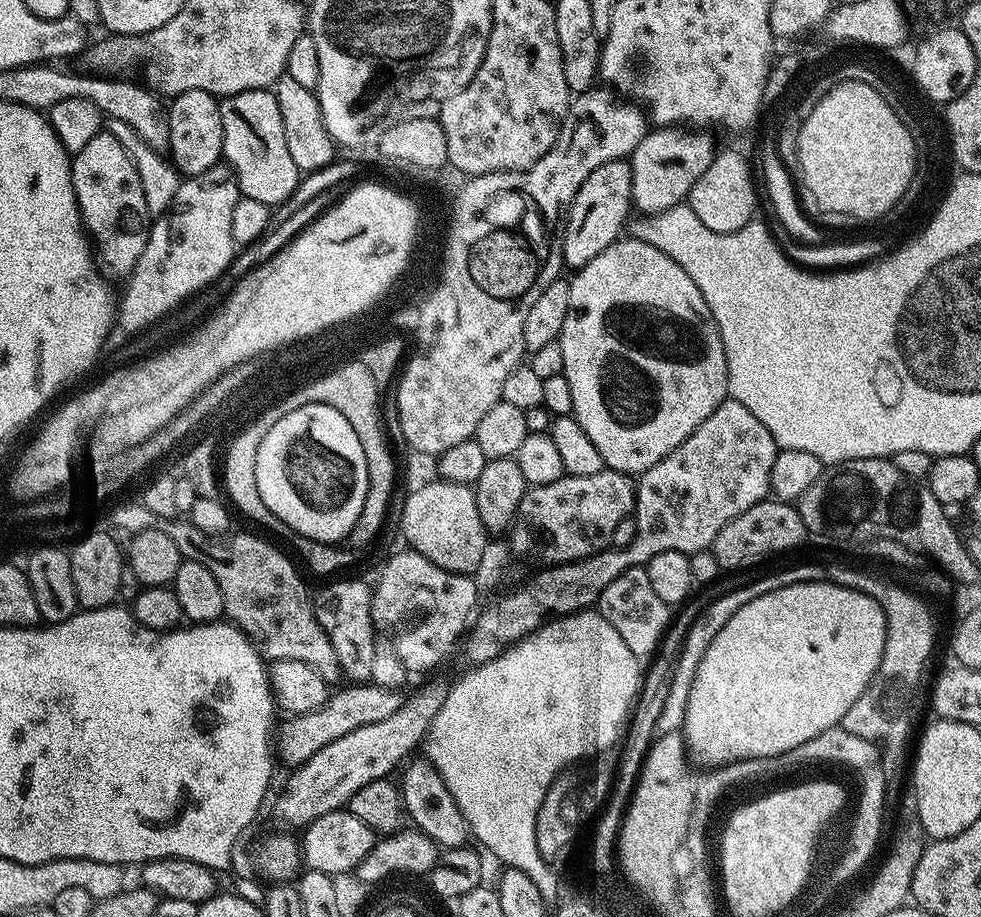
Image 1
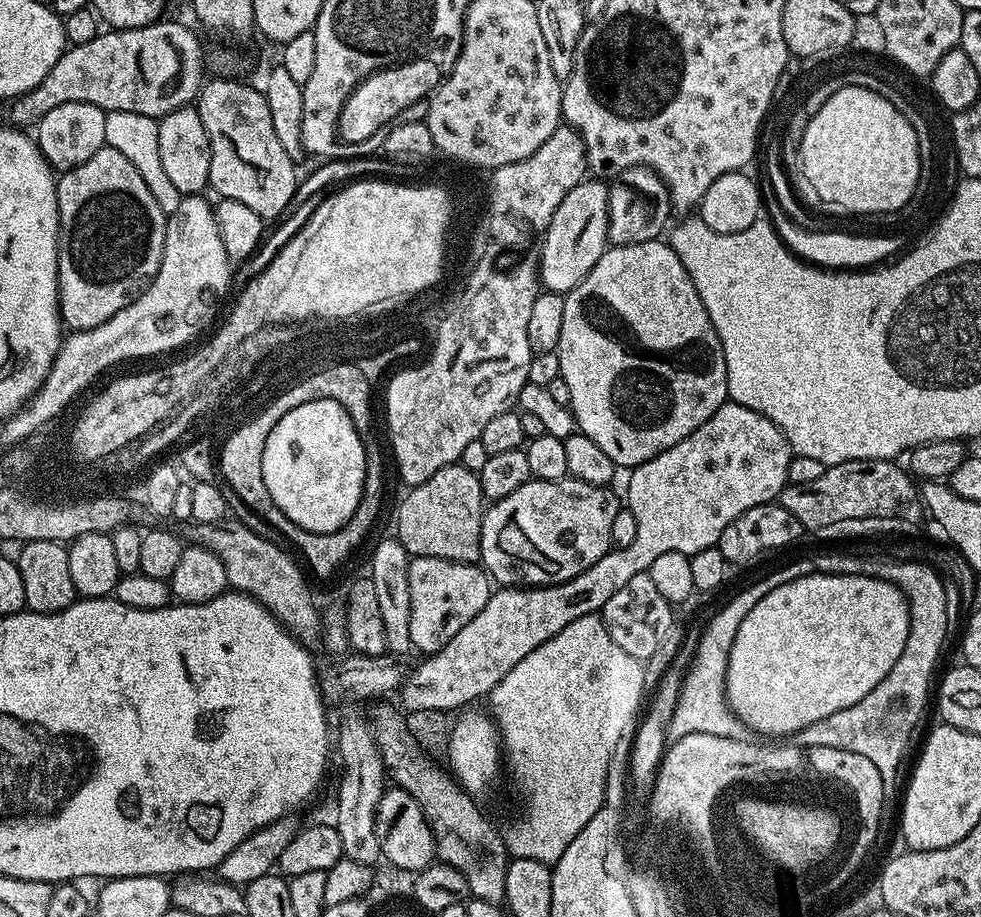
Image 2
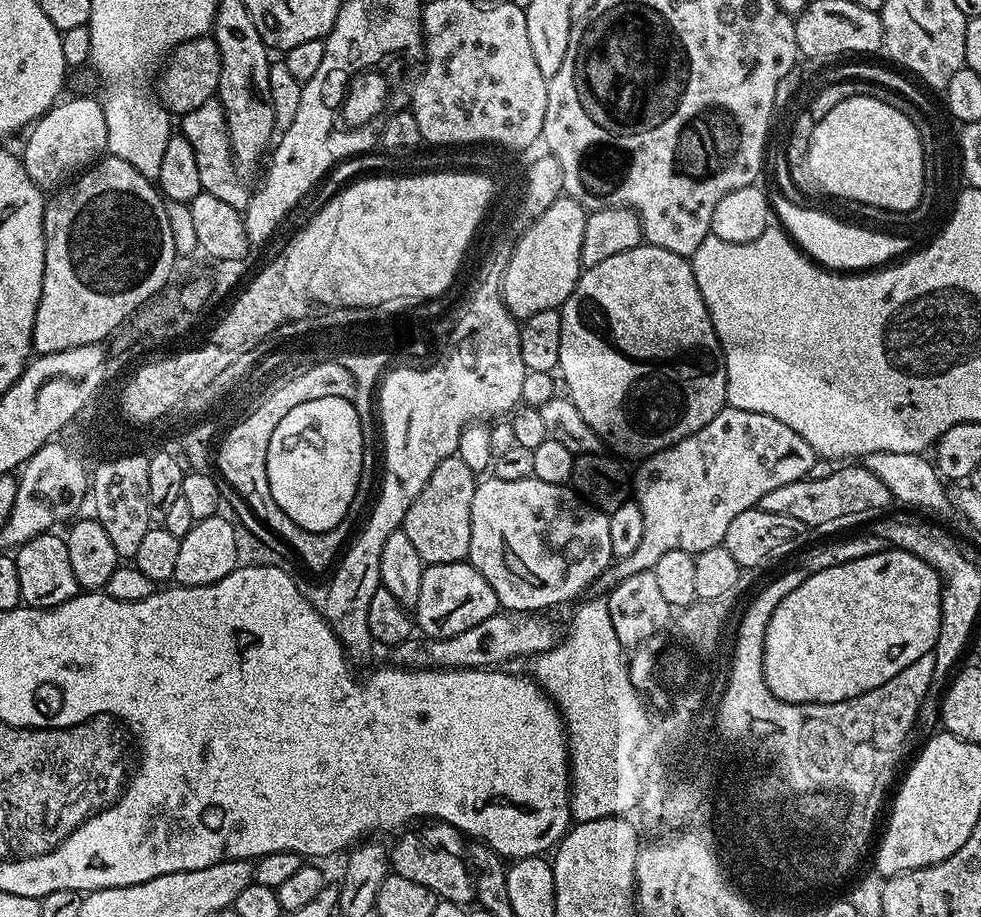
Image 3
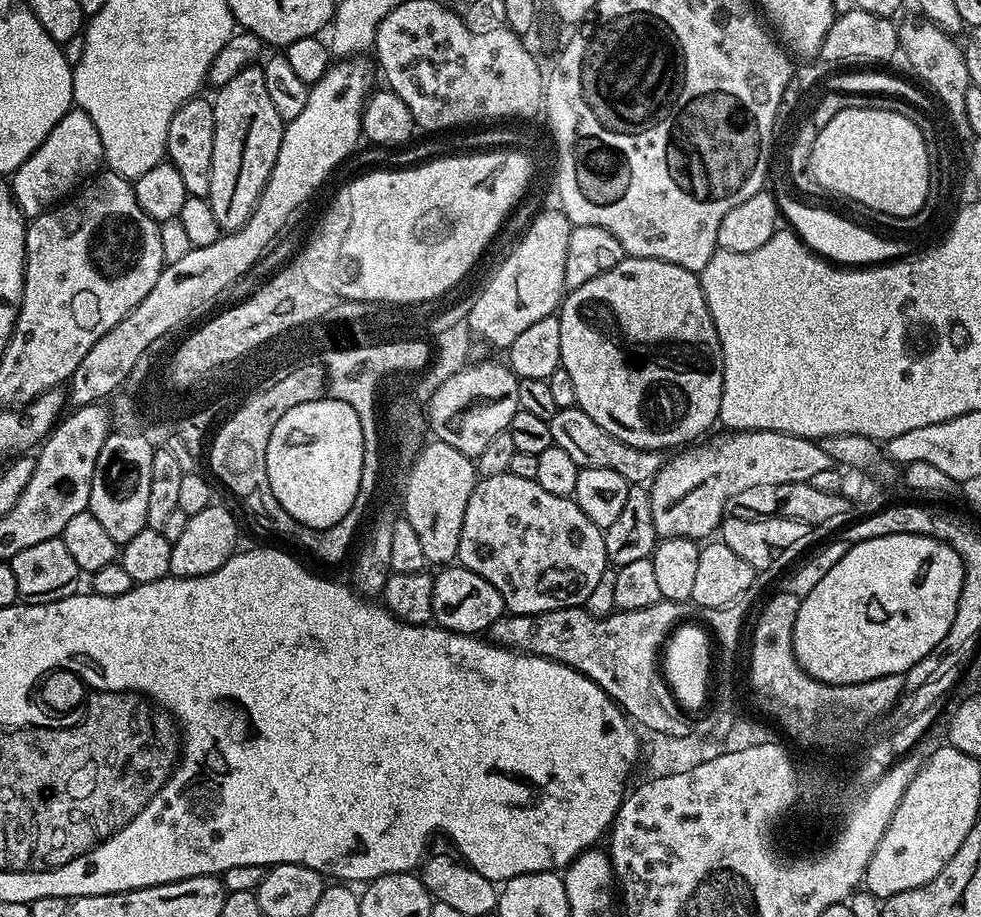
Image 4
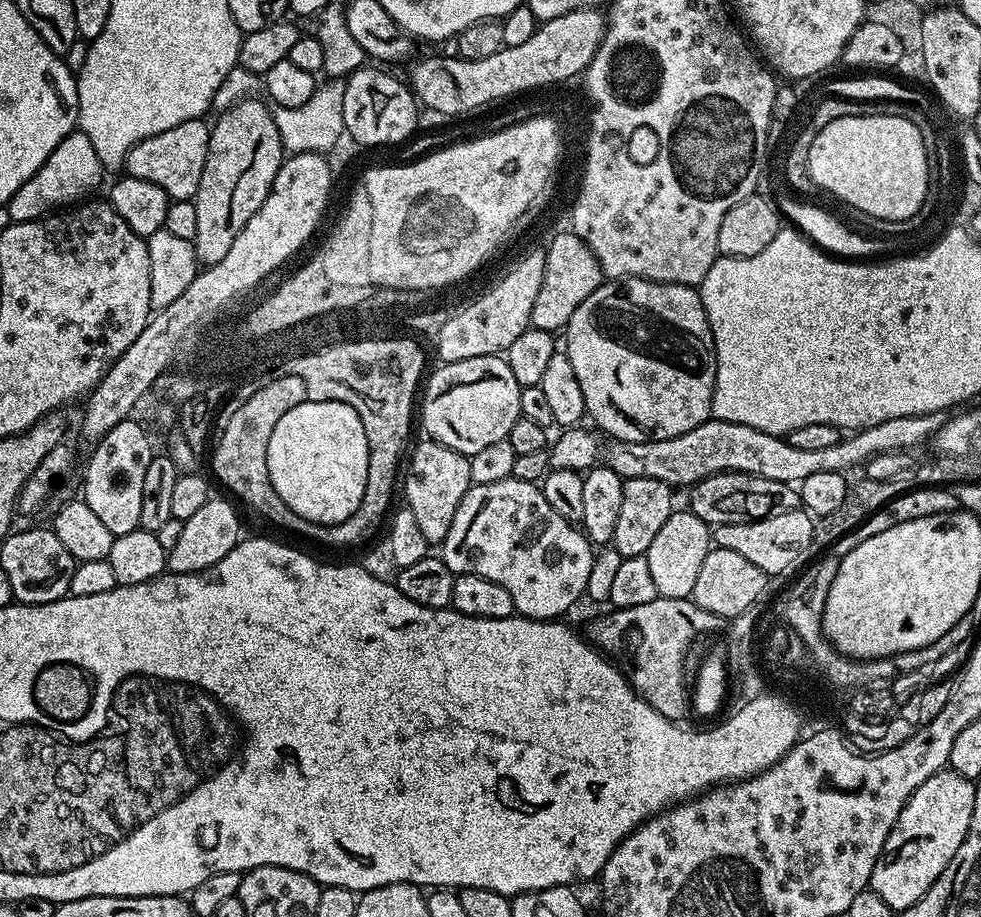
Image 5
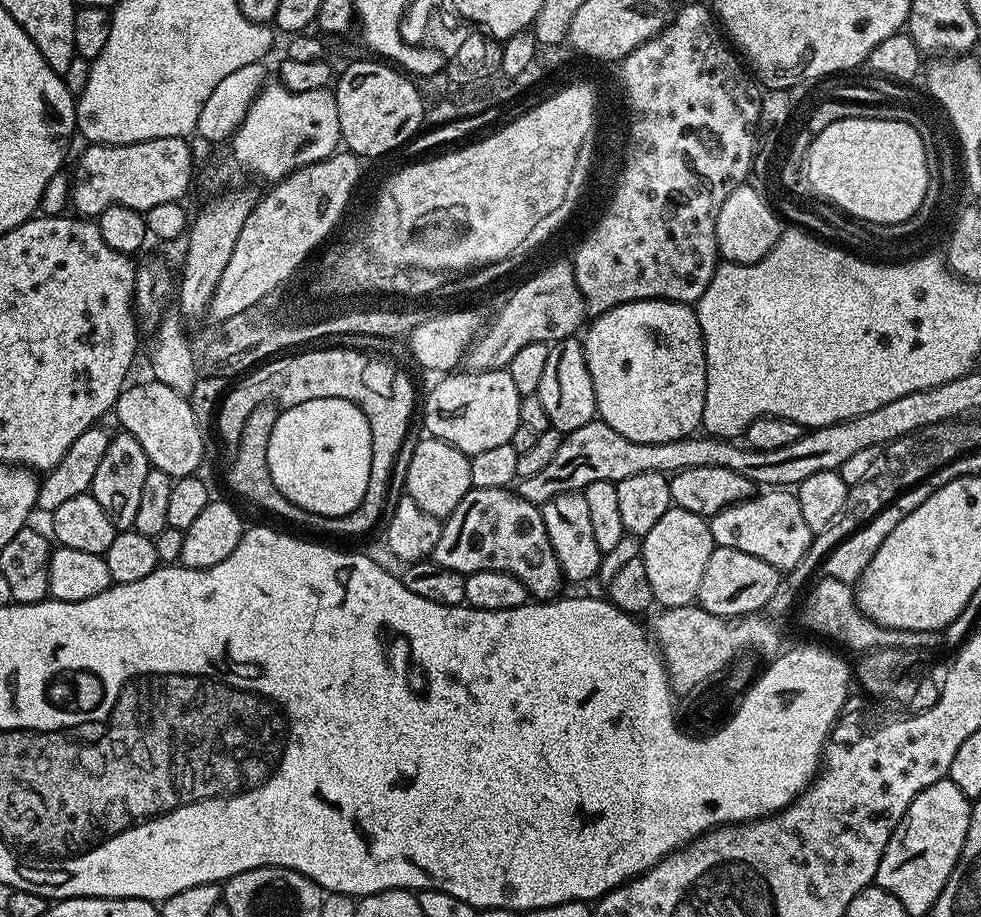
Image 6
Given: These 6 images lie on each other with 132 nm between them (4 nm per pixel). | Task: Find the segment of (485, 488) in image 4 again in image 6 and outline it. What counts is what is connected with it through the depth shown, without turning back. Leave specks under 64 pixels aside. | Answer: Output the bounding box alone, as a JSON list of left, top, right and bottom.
[434,487,562,602]

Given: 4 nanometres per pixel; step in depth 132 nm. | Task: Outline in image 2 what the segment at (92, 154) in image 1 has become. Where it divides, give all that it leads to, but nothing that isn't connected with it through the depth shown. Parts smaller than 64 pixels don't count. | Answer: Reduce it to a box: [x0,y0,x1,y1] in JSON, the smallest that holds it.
[56,146,168,332]

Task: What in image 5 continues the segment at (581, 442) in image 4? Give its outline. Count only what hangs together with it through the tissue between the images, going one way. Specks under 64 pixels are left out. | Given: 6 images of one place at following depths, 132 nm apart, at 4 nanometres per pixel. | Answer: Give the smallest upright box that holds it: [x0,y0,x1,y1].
[604,412,949,486]

